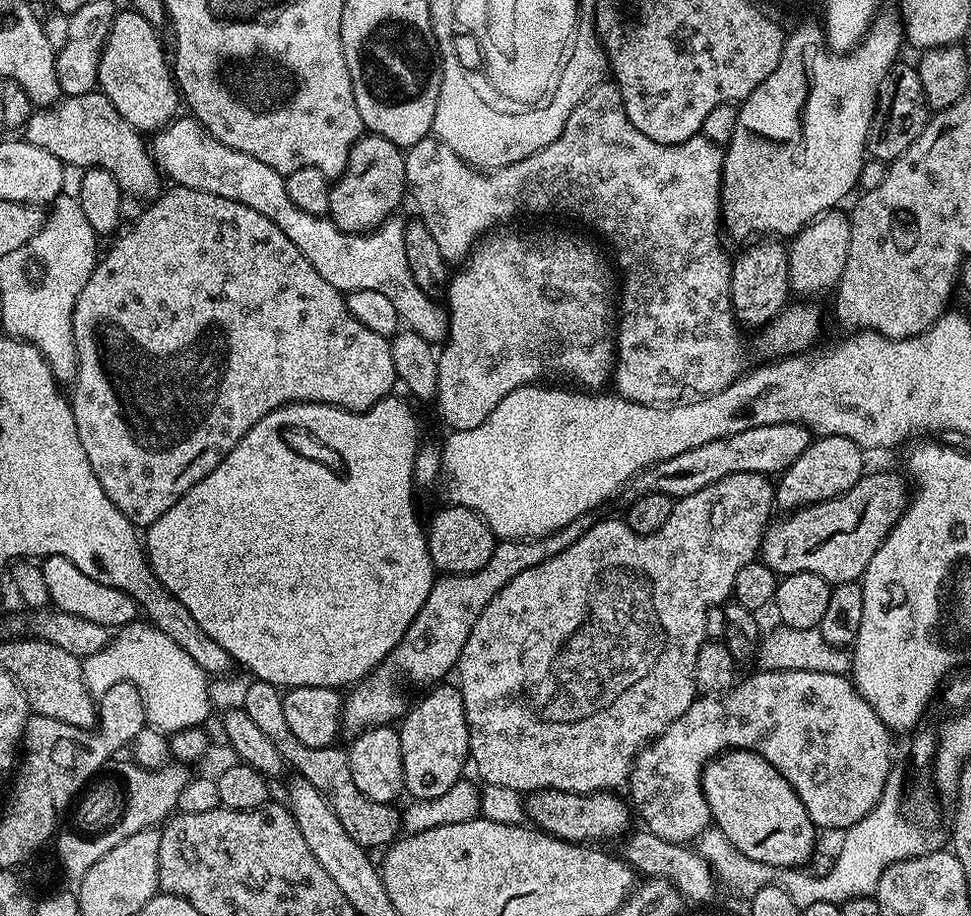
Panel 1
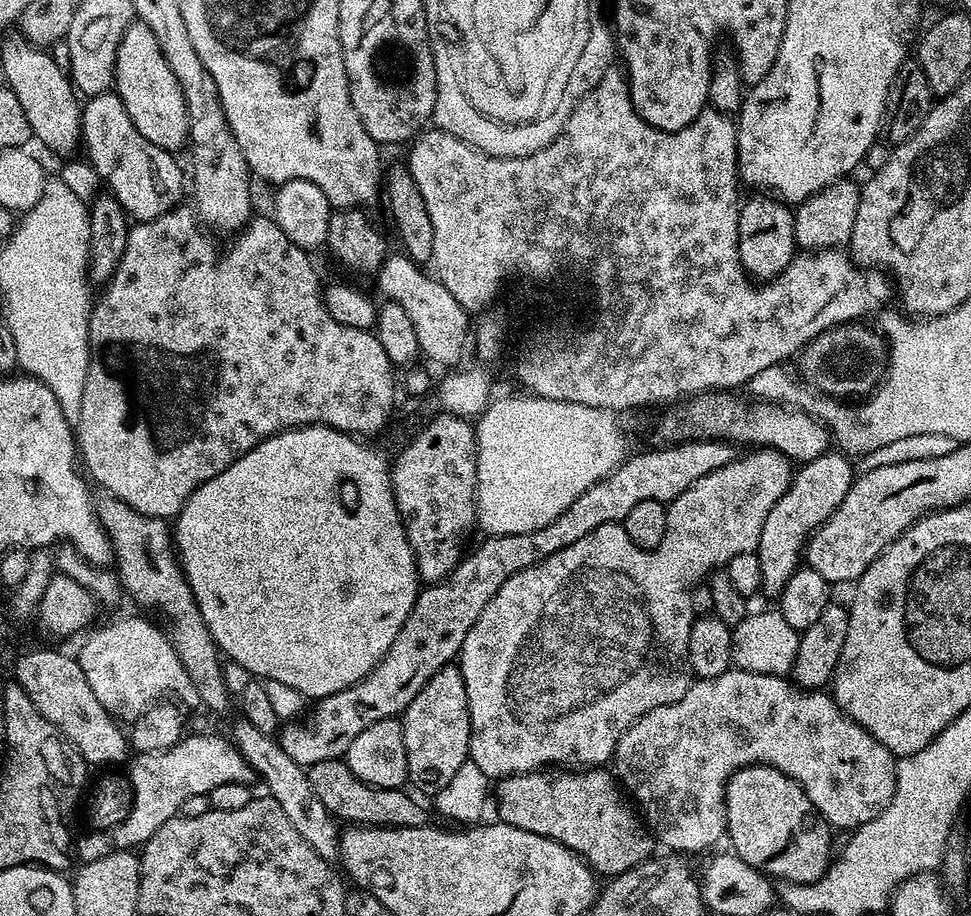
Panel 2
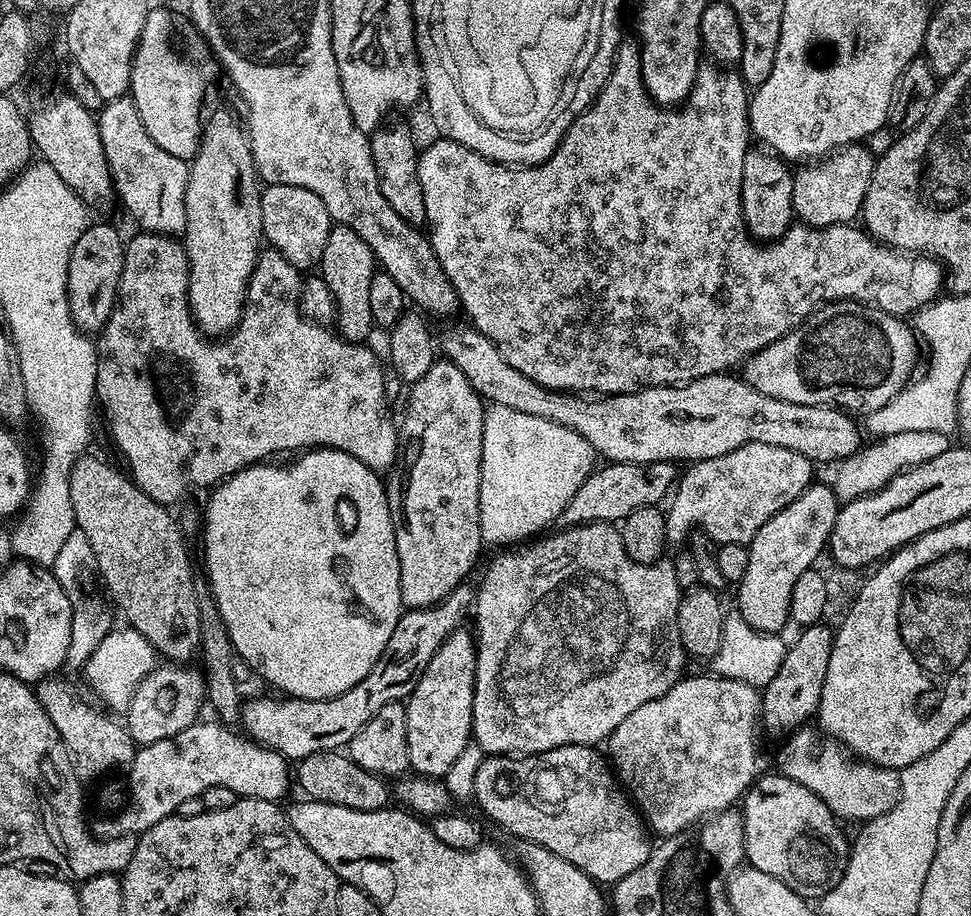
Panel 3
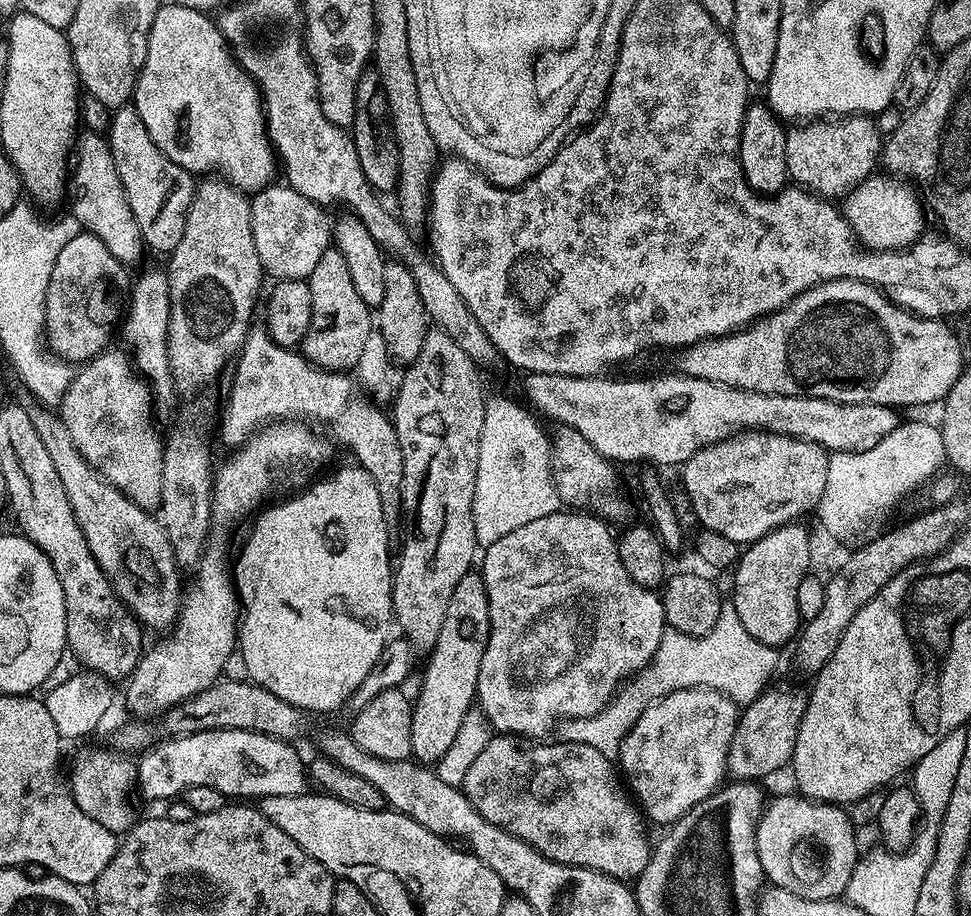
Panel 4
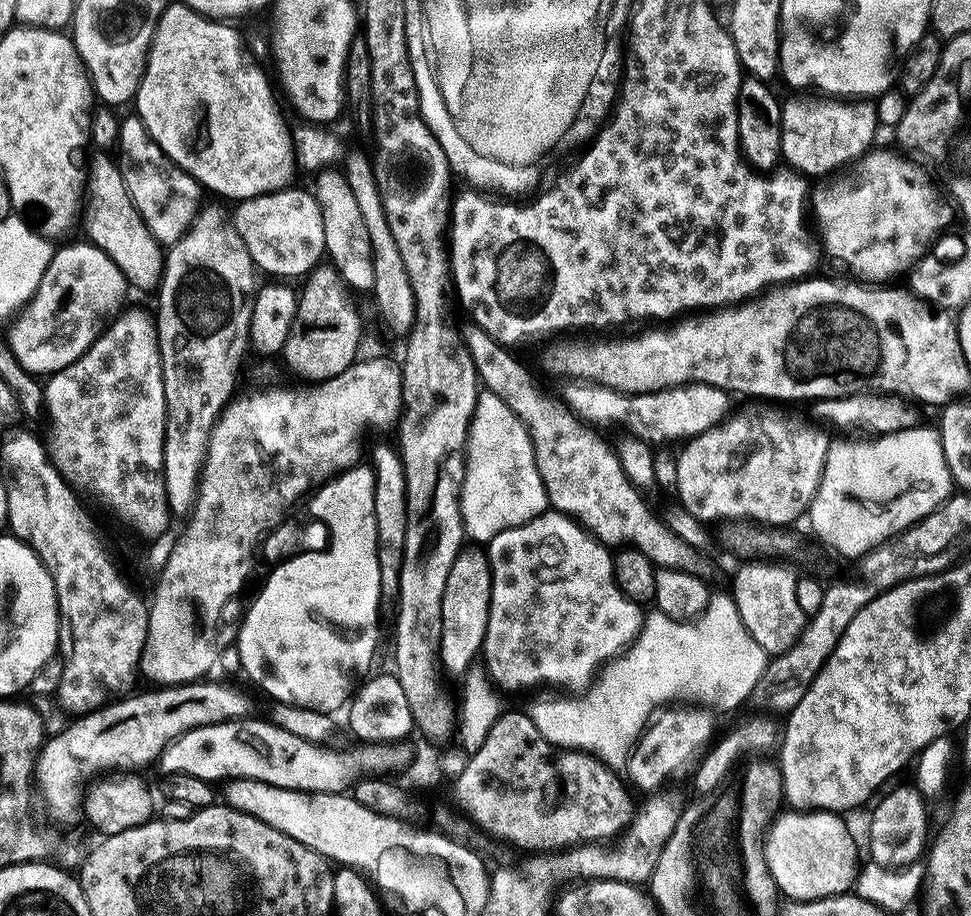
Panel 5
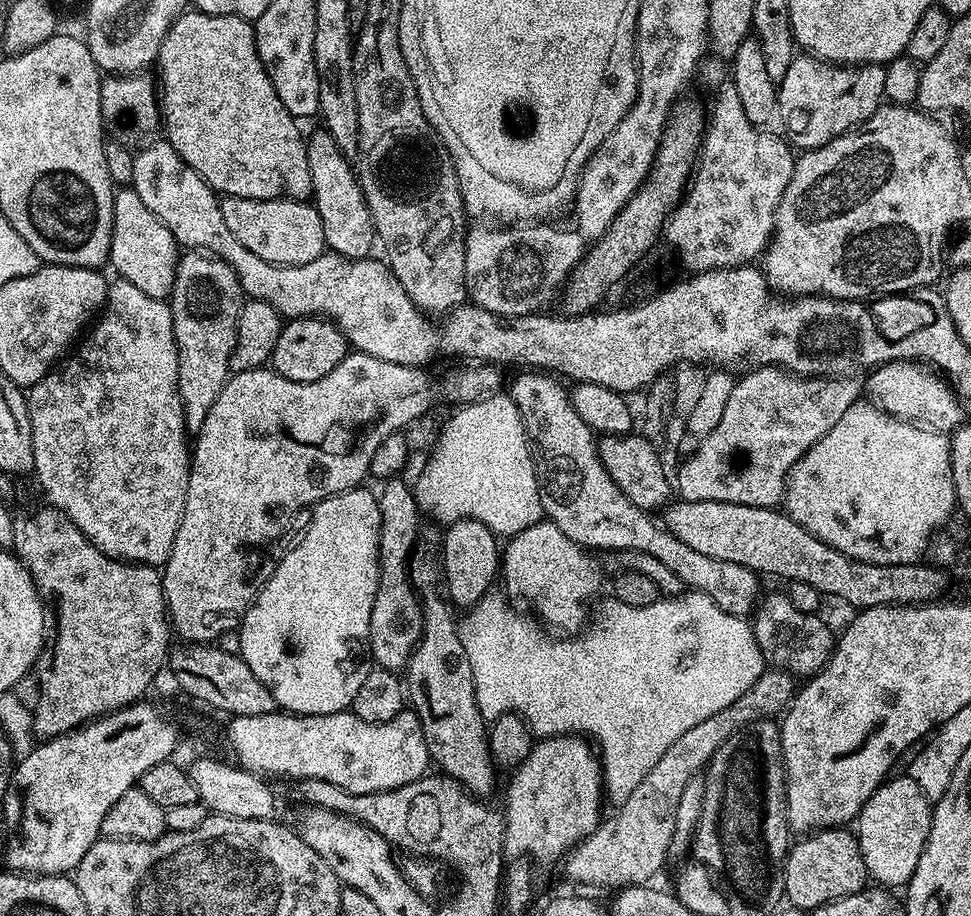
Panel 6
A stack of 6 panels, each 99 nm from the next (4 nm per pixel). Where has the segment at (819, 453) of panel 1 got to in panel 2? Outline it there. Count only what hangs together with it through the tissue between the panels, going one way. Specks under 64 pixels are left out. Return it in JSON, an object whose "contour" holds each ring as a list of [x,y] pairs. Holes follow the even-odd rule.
{"contour":[[[829,450],[795,469],[791,486],[774,502],[774,510],[770,510],[766,522],[762,522],[762,538],[755,554],[758,562],[762,562],[763,595],[779,597],[786,582],[790,582],[790,574],[801,567],[808,537],[842,506],[842,498],[846,498],[854,479],[851,462],[843,451]]]}

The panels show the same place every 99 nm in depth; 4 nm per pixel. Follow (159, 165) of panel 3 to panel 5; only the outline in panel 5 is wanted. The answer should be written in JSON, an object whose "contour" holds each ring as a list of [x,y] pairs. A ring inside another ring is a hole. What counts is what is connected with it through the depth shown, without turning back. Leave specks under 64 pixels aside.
{"contour":[[[131,119],[119,125],[118,167],[124,176],[126,190],[154,238],[164,246],[177,244],[198,219],[202,185],[161,150],[140,119]]]}

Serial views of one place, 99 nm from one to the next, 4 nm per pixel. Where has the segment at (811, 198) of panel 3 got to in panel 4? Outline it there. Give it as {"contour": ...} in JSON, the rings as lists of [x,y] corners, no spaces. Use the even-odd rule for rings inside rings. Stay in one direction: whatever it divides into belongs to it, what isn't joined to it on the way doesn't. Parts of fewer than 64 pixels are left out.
{"contour":[[[852,114],[837,120],[840,120],[837,124],[805,123],[808,125],[798,129],[796,136],[795,132],[789,135],[786,142],[788,176],[796,179],[797,181],[793,181],[809,193],[819,194],[821,197],[836,196],[844,191],[847,193],[863,185],[860,183],[871,174],[872,167],[876,160],[878,164],[878,157],[882,152],[882,133],[871,115]]]}

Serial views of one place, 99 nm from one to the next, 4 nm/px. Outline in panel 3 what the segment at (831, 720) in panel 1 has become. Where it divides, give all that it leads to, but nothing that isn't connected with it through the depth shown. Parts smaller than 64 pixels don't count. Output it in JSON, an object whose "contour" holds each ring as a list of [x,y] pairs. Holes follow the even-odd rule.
{"contour":[[[688,674],[677,679],[662,698],[646,702],[646,706],[640,706],[634,714],[626,714],[606,741],[607,755],[619,783],[634,801],[647,827],[660,838],[687,832],[709,814],[731,809],[735,805],[732,803],[735,800],[737,803],[742,793],[765,771],[760,748],[756,745],[756,727],[762,724],[761,693],[746,682],[707,675]],[[801,726],[785,739],[789,740],[780,748],[779,775],[788,776],[806,786],[806,790],[818,794],[818,798],[822,798],[831,812],[844,822],[867,822],[896,807],[900,797],[900,773],[897,769],[870,764],[857,758],[843,744],[828,738],[820,744],[821,733],[813,728]]]}

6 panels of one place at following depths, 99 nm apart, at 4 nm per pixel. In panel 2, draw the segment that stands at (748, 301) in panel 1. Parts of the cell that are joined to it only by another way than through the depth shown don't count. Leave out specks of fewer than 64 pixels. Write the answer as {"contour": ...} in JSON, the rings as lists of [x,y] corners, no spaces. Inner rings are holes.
{"contour":[[[752,194],[740,205],[738,254],[745,272],[756,282],[773,280],[798,255],[794,238],[794,212],[783,200],[771,194]]]}

